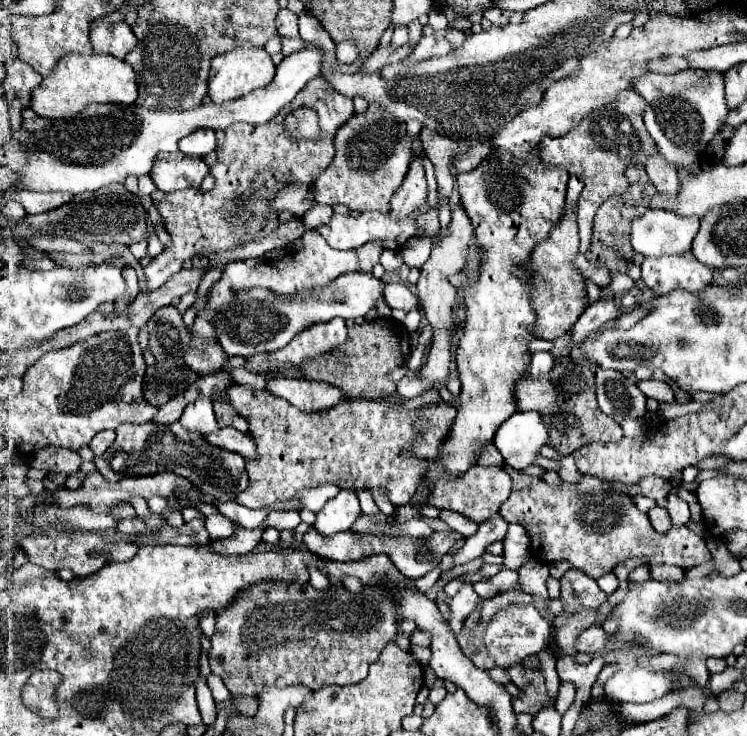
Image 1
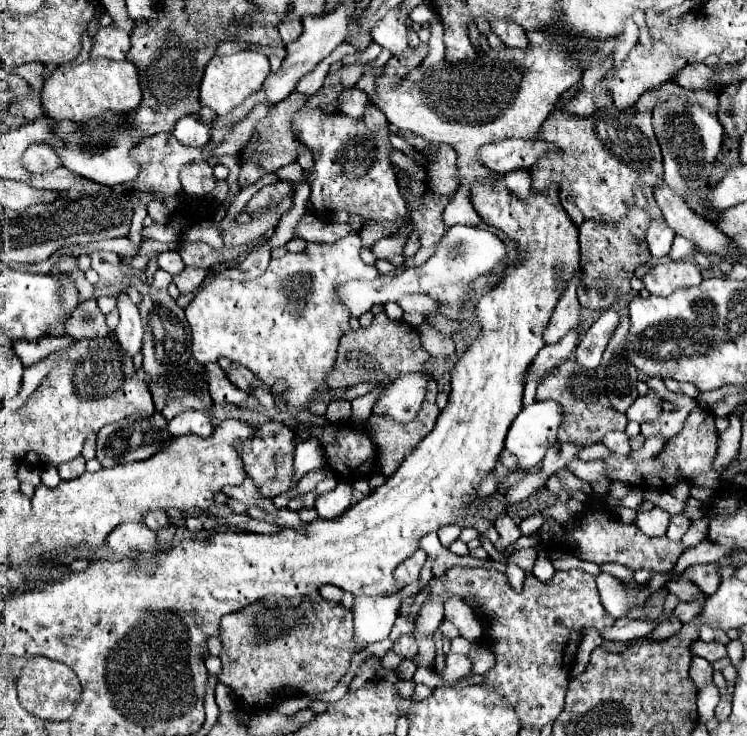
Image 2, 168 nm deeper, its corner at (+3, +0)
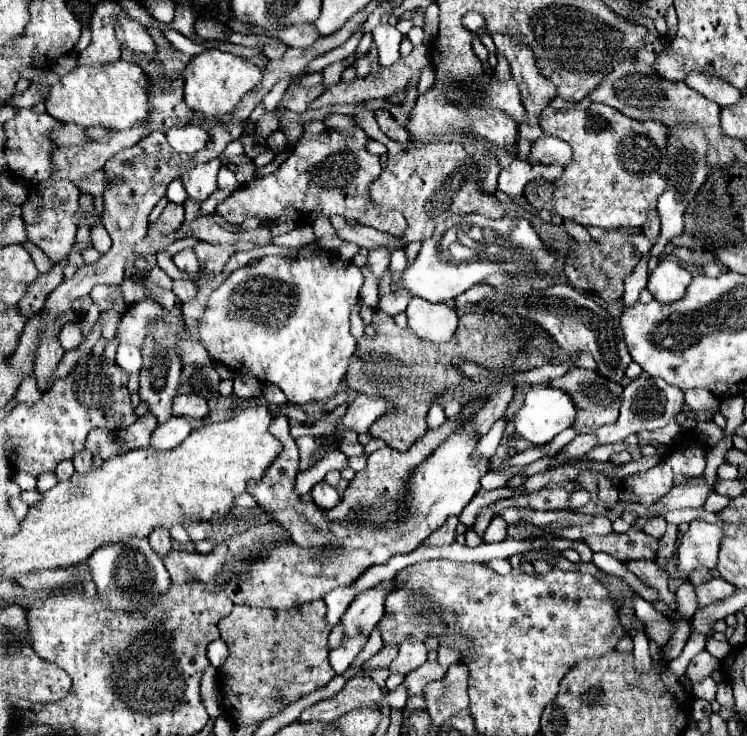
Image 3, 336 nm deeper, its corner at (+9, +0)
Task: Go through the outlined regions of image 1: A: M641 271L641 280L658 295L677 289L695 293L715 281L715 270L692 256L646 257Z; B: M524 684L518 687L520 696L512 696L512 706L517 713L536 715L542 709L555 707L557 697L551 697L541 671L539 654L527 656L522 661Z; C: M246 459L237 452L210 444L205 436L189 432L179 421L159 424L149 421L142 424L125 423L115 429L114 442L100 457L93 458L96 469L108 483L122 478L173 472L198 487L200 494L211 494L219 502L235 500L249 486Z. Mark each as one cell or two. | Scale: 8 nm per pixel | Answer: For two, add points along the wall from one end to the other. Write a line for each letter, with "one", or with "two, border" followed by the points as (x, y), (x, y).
A: one
B: one
C: one

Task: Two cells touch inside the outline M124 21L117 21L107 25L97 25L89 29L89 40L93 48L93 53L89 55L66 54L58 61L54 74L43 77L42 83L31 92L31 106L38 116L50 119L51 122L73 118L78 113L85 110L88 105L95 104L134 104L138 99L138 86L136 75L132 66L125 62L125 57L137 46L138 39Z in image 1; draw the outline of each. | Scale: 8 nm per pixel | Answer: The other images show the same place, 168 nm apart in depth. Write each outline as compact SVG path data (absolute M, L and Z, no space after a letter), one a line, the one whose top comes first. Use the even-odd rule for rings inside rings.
M117 21L89 29L93 53L109 54L125 60L126 55L134 50L138 42L132 27L128 25L124 21Z
M66 54L58 61L54 74L48 77L43 77L42 83L31 92L31 106L38 116L50 119L51 122L73 118L78 113L85 110L88 105L95 104L134 104L138 99L138 86L136 83L136 75L132 66L119 60L115 56L109 54L96 54L89 55L80 54Z

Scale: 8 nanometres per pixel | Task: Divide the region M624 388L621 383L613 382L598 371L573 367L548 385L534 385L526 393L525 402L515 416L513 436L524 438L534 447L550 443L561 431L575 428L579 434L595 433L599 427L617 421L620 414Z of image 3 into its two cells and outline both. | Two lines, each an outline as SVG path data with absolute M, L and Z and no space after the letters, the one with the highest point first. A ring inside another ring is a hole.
M573 367L558 379L549 384L554 388L565 390L571 396L577 409L577 417L573 427L579 434L595 433L599 427L607 426L617 421L620 414L624 388L621 383L613 382L598 371L586 368Z
M534 385L526 393L525 402L515 416L513 436L524 438L534 447L542 447L550 443L561 431L573 427L577 417L577 409L573 399L565 390L548 385Z

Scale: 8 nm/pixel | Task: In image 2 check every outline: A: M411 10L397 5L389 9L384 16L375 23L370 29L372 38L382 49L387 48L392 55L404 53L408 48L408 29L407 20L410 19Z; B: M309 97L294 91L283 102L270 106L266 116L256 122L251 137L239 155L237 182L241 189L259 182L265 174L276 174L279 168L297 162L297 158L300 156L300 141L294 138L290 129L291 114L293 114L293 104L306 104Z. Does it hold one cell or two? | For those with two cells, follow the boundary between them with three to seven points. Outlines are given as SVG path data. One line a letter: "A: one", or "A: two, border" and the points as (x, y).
A: one
B: one

